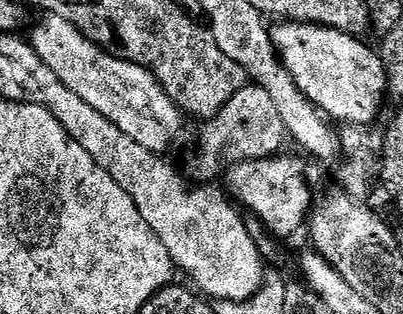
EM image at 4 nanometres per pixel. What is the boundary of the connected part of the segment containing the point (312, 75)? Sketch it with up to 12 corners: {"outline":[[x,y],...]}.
{"outline":[[287,22],[273,44],[331,120],[370,125],[382,60],[353,34]]}

